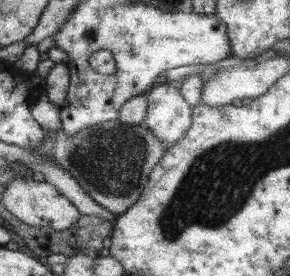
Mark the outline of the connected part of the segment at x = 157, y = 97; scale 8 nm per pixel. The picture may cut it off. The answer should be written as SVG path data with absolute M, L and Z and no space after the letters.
M167 82L158 84L155 88L150 89L146 95L146 115L142 120L142 125L145 125L153 135L161 139L166 148L177 142L184 134L185 131L192 124L192 107L185 102L181 96L179 89L174 88Z

